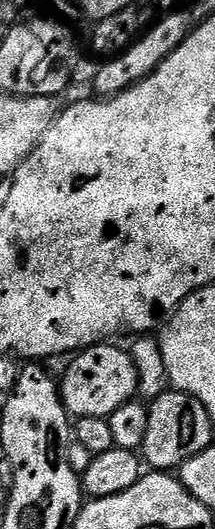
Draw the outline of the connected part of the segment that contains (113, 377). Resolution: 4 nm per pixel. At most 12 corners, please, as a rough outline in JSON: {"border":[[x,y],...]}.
{"border":[[112,342],[71,357],[59,386],[73,417],[137,399],[132,353]]}

